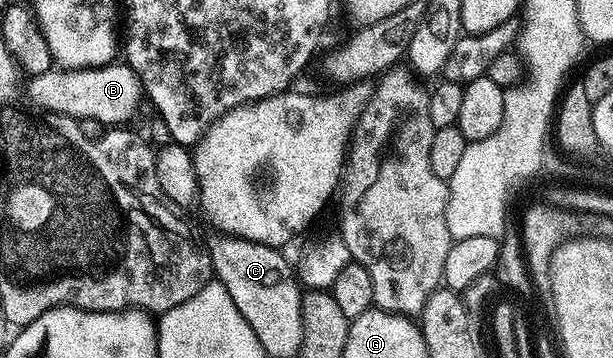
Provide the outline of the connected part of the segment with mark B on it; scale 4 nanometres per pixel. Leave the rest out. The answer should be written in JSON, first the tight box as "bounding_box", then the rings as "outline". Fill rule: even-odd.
{"bounding_box":[27,61,144,127],"outline":[[[112,61],[91,69],[52,68],[32,76],[27,93],[35,99],[43,99],[45,108],[57,115],[69,115],[80,121],[99,121],[105,127],[129,123],[143,105],[144,87],[135,70],[123,61]]]}

